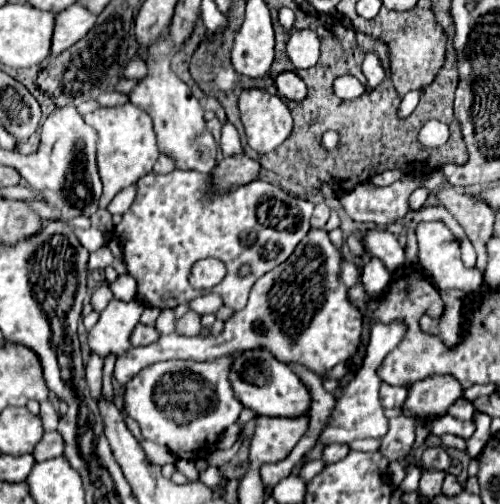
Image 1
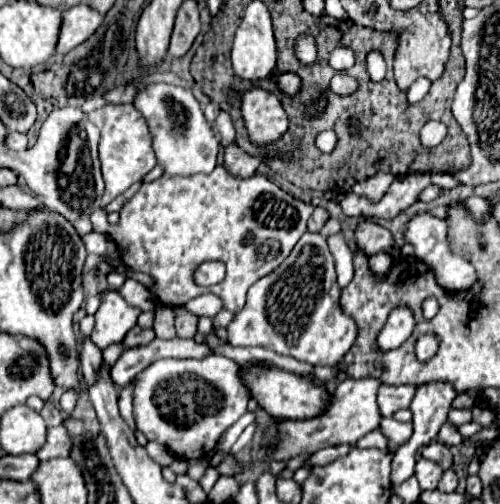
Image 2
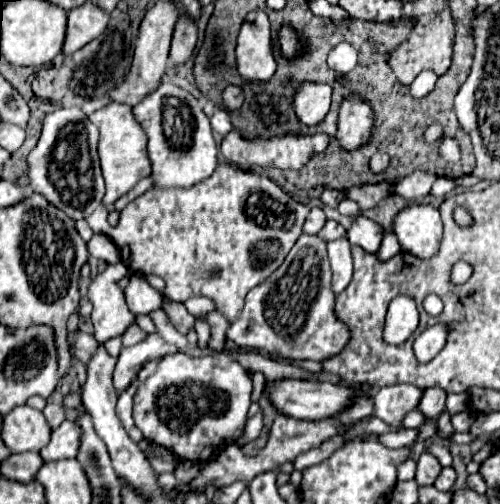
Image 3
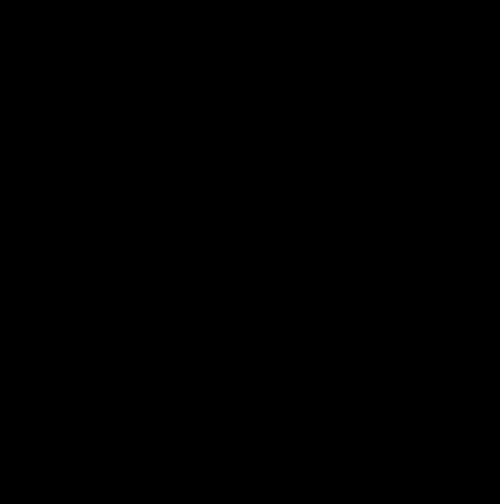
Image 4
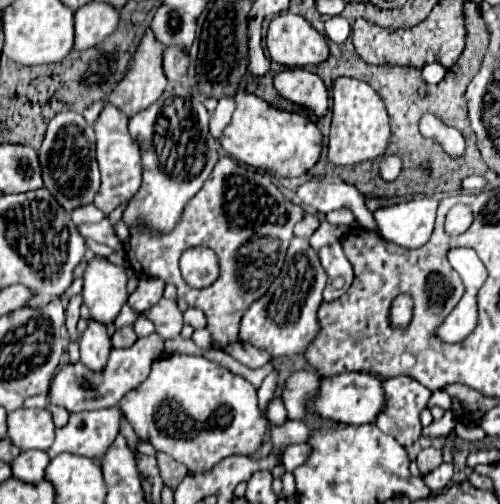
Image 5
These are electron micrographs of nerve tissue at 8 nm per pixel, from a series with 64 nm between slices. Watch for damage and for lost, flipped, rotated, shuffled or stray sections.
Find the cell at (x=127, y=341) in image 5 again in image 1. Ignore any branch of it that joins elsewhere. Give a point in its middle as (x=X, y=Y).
(x=142, y=336)

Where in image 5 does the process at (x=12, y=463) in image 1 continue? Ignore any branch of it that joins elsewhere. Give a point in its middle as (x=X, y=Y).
(x=31, y=467)

